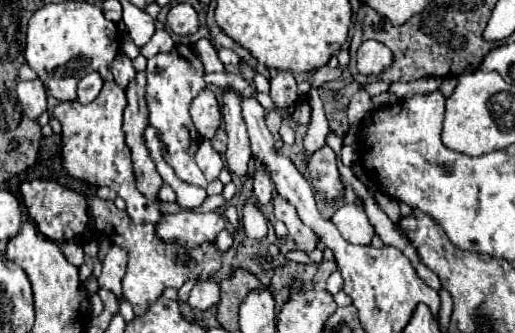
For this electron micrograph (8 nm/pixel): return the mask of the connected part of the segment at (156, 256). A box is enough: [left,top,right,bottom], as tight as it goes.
[91,197,221,315]

